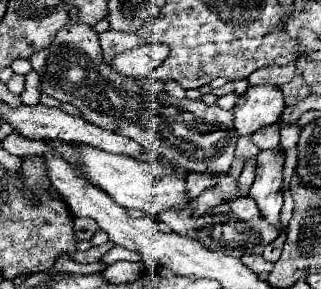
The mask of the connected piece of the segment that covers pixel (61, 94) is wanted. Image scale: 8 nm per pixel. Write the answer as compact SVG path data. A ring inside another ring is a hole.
M77 21L59 29L53 43L31 57L31 65L41 77L41 91L61 103L75 105L89 123L107 131L119 131L119 135L143 143L149 155L163 155L169 161L187 167L187 171L229 171L239 139L231 111L223 111L217 105L205 105L203 101L175 99L165 91L145 95L135 79L121 77L103 63L103 49L91 25ZM91 49L97 49L97 57L89 57ZM75 59L85 59L85 63L77 63ZM189 109L193 111L189 113Z

